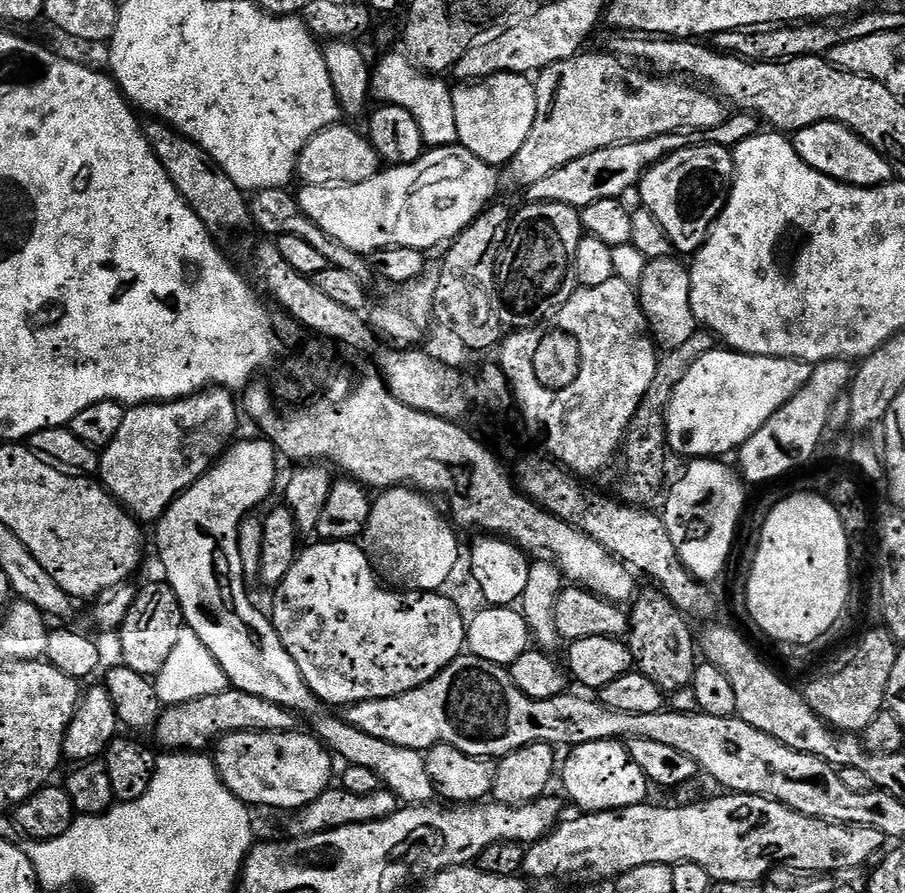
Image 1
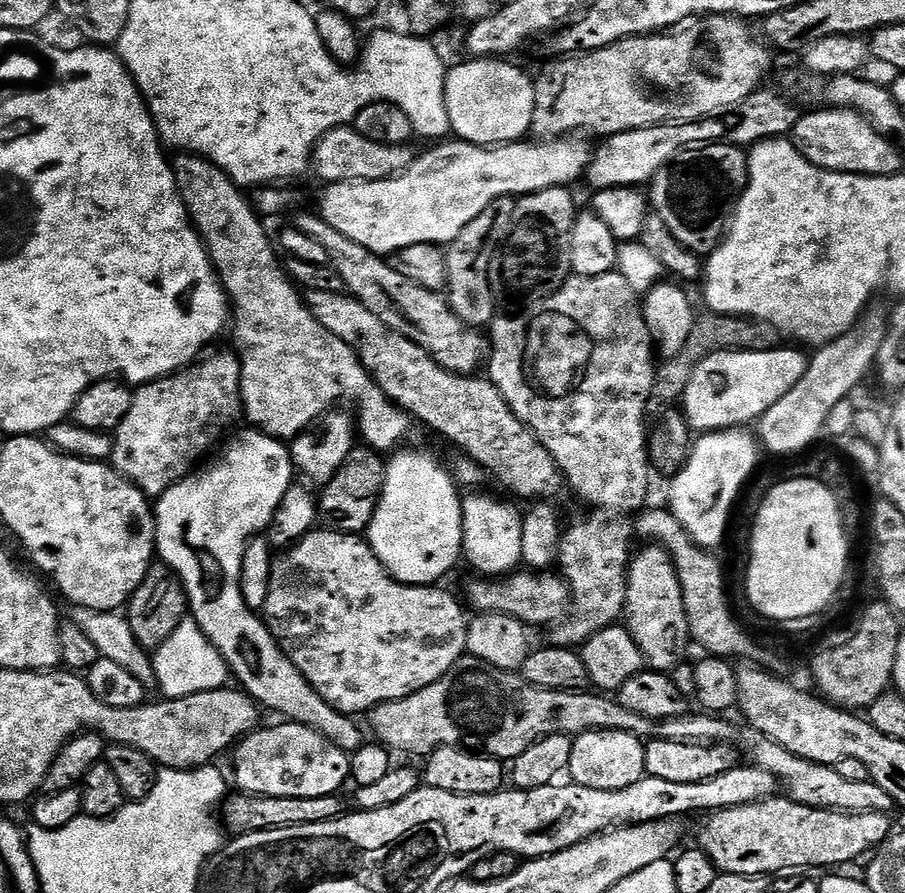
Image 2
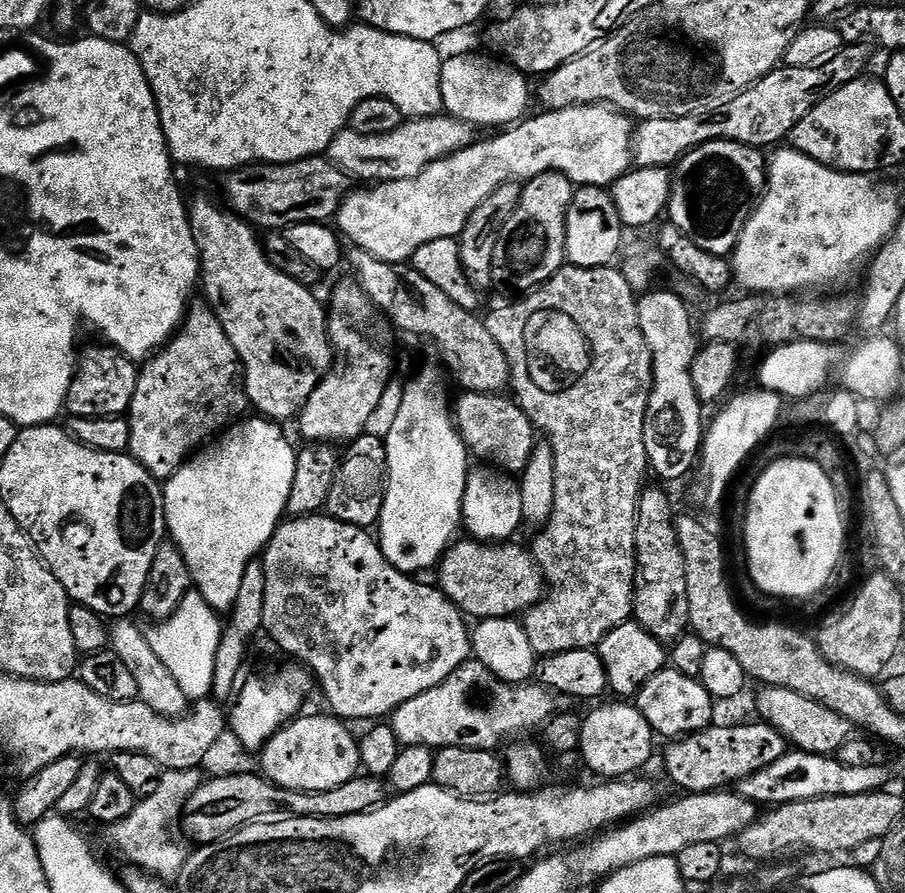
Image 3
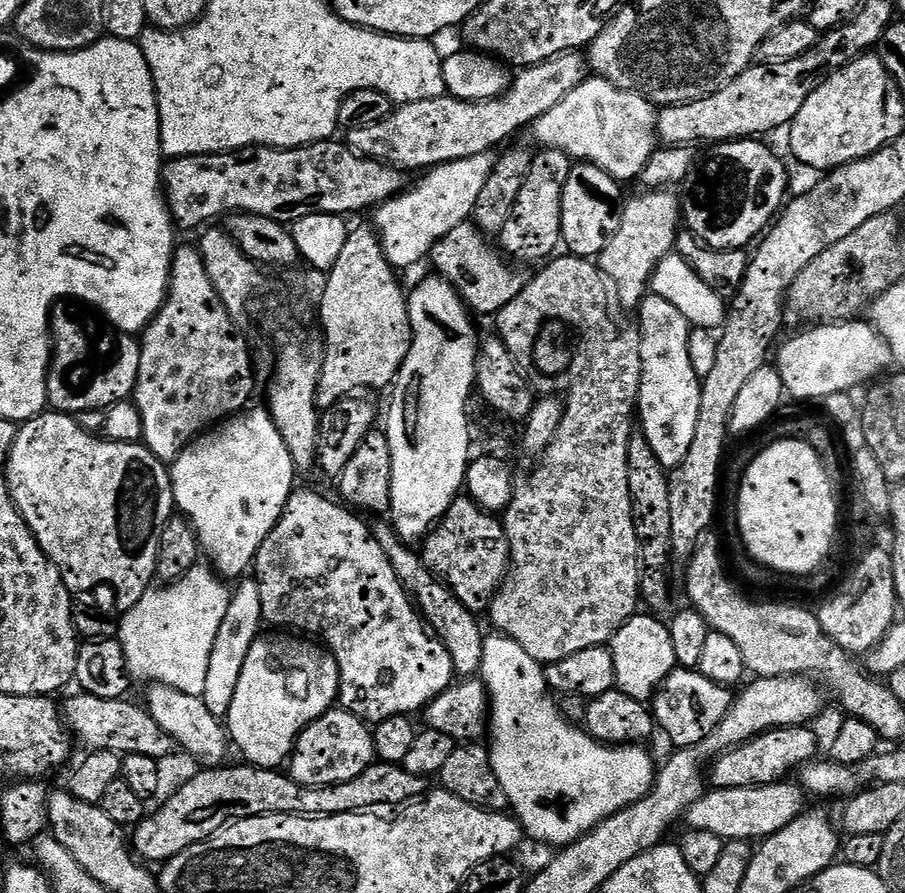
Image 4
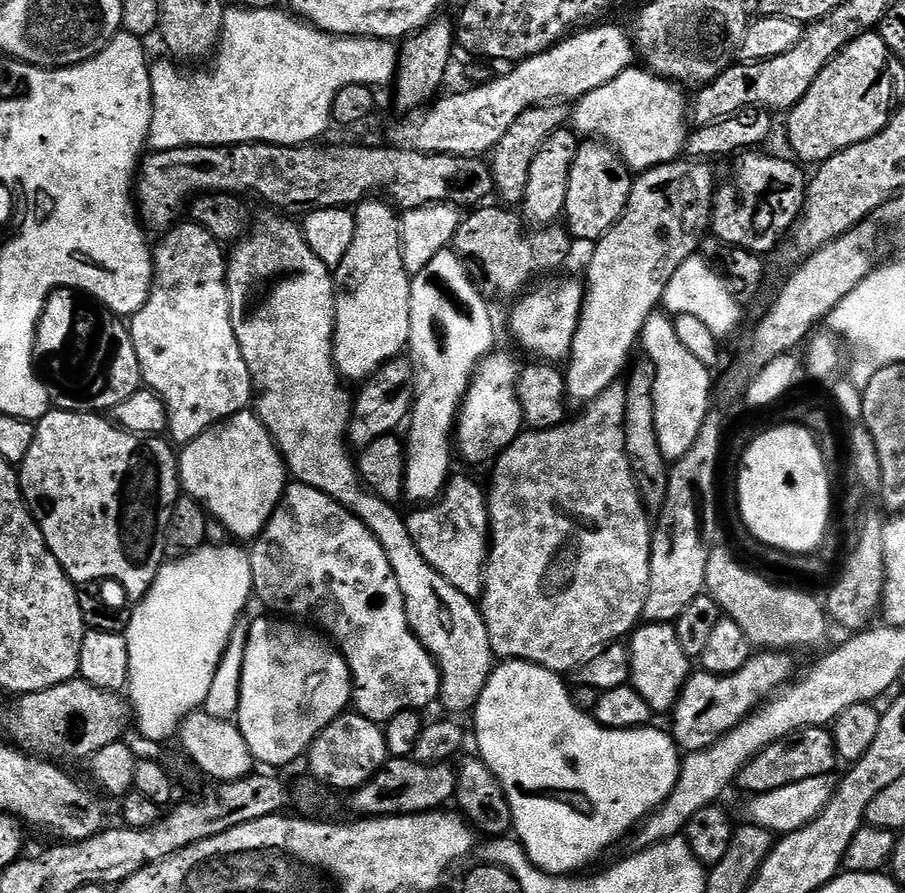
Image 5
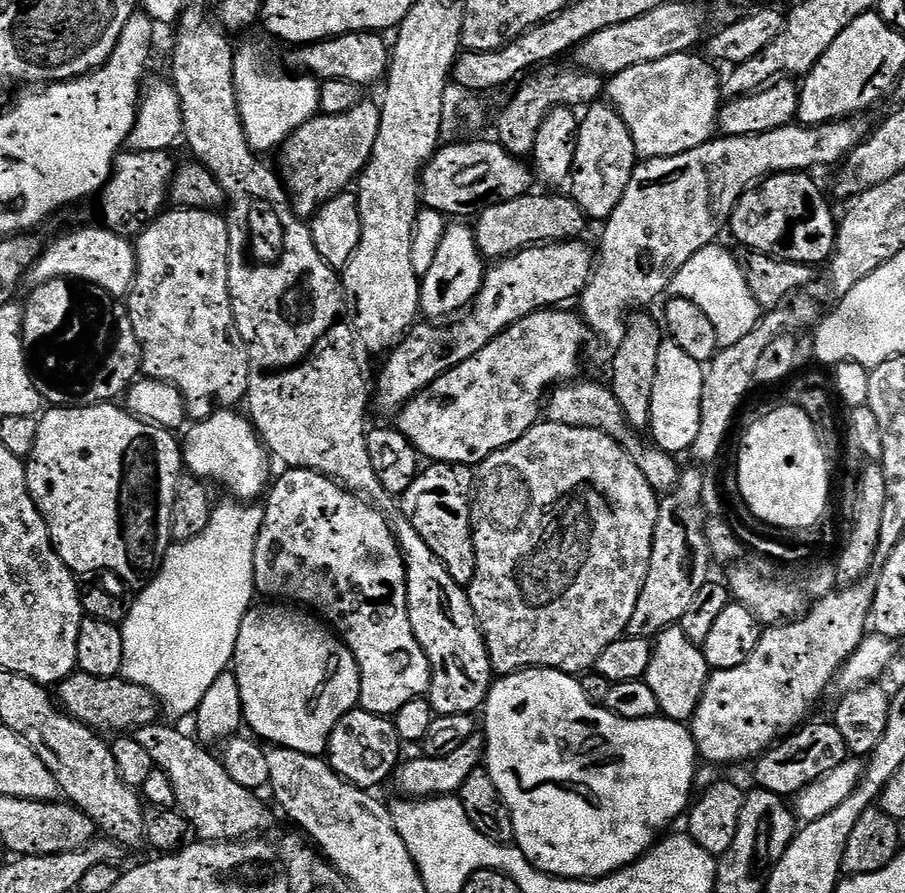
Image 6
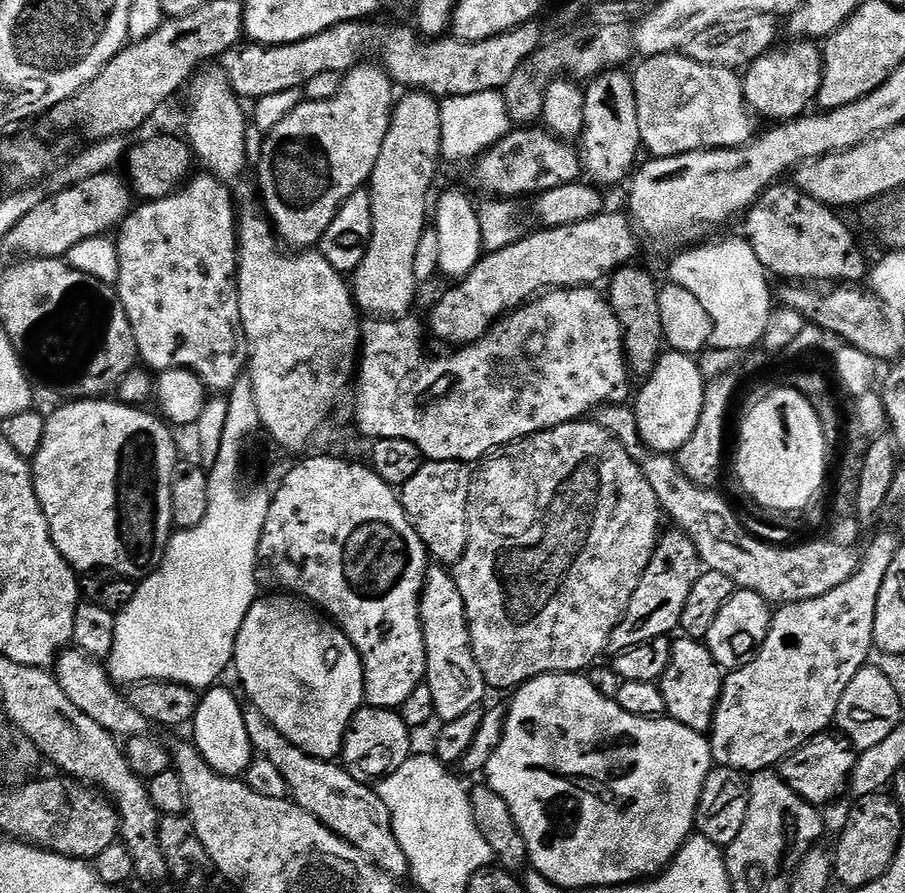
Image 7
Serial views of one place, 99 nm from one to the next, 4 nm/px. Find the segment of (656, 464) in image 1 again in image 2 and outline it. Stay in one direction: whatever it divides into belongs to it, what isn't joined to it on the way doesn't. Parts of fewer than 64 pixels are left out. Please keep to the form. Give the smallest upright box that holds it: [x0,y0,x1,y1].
[652,311,774,406]

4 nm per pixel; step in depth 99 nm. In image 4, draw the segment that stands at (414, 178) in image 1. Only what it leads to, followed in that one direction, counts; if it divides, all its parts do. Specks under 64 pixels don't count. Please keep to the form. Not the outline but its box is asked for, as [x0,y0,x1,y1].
[374,78,657,270]

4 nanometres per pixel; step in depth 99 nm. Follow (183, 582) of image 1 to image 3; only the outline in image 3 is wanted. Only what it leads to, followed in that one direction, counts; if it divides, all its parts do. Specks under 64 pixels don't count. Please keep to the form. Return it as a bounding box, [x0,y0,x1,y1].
[163,418,297,614]

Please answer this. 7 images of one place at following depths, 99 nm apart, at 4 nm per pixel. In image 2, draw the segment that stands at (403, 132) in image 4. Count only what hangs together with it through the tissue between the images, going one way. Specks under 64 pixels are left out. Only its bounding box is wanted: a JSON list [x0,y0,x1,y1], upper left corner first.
[312,126,414,185]

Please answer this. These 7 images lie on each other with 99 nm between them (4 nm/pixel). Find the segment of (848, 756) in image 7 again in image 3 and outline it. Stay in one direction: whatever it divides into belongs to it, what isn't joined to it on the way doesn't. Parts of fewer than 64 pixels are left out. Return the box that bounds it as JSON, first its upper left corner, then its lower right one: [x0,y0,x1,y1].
[664,722,790,794]

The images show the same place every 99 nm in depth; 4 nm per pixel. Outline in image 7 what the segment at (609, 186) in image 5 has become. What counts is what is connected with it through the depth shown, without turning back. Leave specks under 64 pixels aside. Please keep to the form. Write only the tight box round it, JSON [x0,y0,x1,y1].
[582,67,642,186]

